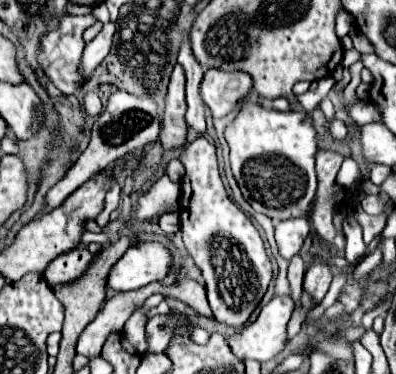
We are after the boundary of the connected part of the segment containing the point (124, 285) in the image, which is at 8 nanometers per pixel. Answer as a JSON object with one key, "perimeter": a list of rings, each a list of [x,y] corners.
{"perimeter":[[[134,242],[112,266],[106,286],[116,292],[126,292],[162,280],[170,270],[170,260],[172,254],[160,242]]]}

